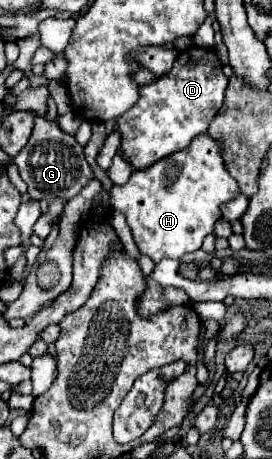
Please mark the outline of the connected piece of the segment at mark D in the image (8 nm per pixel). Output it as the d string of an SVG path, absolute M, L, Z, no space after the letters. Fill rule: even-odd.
M186 48L166 76L142 86L138 104L118 120L122 134L120 152L136 170L142 170L168 154L188 148L196 136L208 130L212 116L220 110L226 84L228 78L222 74L222 64L214 48Z

